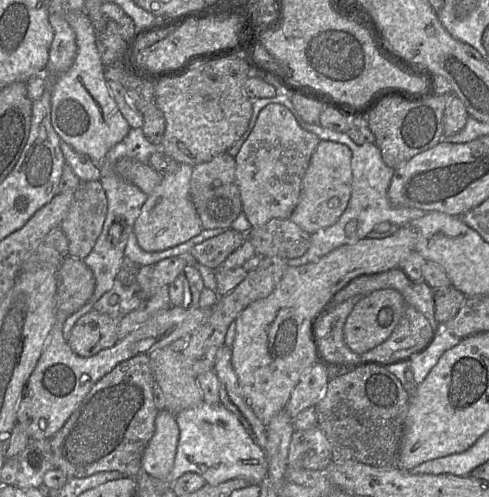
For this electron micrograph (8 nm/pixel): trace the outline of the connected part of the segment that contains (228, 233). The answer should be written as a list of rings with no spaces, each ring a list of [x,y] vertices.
[[[227,229],[223,233],[208,238],[195,245],[189,253],[200,264],[214,270],[218,268],[226,258],[238,249],[246,240],[245,234]]]

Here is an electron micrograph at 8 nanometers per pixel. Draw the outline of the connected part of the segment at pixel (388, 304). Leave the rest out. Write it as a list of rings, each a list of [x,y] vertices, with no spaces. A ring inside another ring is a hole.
[[[380,289],[361,297],[344,324],[345,343],[357,354],[363,354],[375,348],[391,335],[402,317],[406,305],[402,294],[394,289]]]

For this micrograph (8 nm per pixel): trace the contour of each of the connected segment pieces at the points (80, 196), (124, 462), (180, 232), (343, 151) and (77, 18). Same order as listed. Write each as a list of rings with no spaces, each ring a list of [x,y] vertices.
[[[99,180],[81,182],[59,225],[68,241],[68,255],[83,260],[93,249],[107,214],[107,198]]]
[[[149,355],[123,361],[98,380],[63,427],[49,439],[53,469],[62,470],[68,478],[105,471],[136,477],[142,471],[143,452],[154,434],[159,412],[153,398],[154,382]]]
[[[179,163],[175,171],[162,176],[160,184],[148,195],[133,225],[133,232],[143,250],[163,251],[188,241],[203,230],[190,195],[192,167]]]
[[[320,140],[302,179],[300,198],[290,220],[304,231],[313,234],[337,222],[351,196],[352,152],[344,144]]]
[[[84,9],[68,12],[64,18],[75,32],[77,55],[71,68],[53,83],[51,123],[62,141],[99,164],[108,151],[128,135],[131,127],[108,87],[91,20]]]

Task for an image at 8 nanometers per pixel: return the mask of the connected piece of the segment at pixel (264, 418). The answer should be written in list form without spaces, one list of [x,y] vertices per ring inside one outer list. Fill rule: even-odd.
[[[405,225],[395,228],[394,233],[384,239],[364,238],[356,244],[336,248],[316,262],[288,266],[271,294],[252,302],[239,313],[235,321],[236,335],[231,347],[232,366],[248,405],[266,426],[275,415],[284,410],[303,374],[322,358],[314,340],[313,323],[333,296],[357,277],[399,267],[401,262],[415,251],[416,242],[416,231],[409,225]]]

